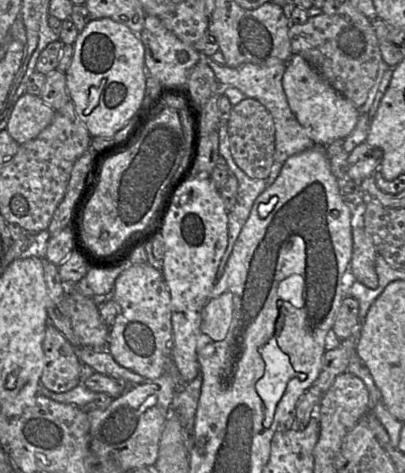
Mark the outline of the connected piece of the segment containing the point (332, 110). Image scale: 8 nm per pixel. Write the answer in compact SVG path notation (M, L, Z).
M293 54L287 61L282 86L291 111L315 145L328 146L338 139L345 139L354 130L359 110L300 55Z

